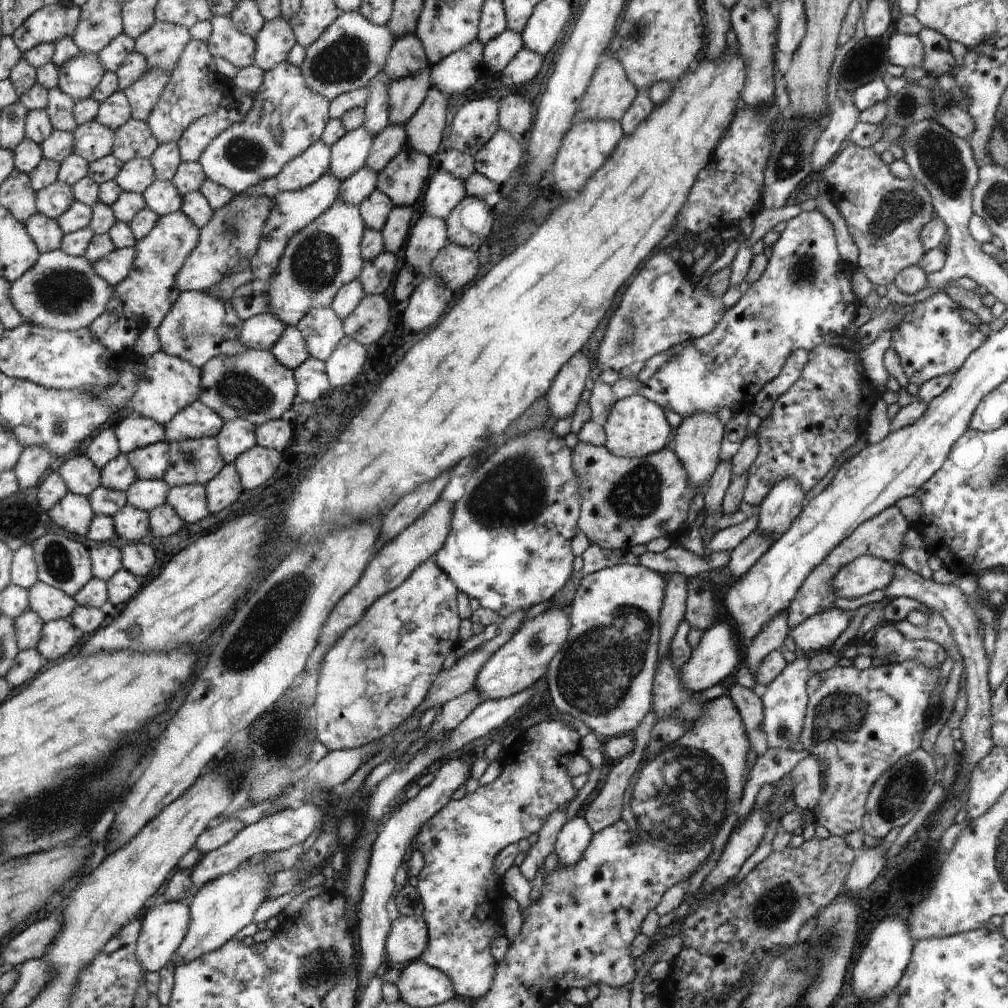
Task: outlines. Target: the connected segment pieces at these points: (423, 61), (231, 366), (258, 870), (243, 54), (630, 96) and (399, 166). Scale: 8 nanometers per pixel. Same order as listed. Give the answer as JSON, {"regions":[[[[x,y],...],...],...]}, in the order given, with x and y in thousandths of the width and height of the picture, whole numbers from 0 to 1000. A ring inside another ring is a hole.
{"regions":[[[[411,33],[392,37],[380,70],[389,81],[427,65],[418,40]]],[[[244,346],[237,352],[218,352],[201,365],[199,398],[223,418],[244,416],[255,424],[270,415],[278,416],[294,393],[294,370],[279,362],[266,346]]],[[[256,852],[245,855],[230,867],[206,876],[190,895],[190,915],[185,933],[173,952],[174,958],[191,955],[209,944],[218,942],[250,915],[255,901],[264,893],[267,868]]],[[[213,15],[210,23],[211,32],[204,43],[213,58],[230,61],[239,68],[252,64],[254,40],[238,32],[229,16]]],[[[602,56],[588,74],[571,120],[607,118],[615,121],[632,93],[633,87],[622,75],[618,63],[613,59]]],[[[403,145],[374,173],[372,187],[382,191],[391,204],[409,204],[424,181],[425,155]]]]}

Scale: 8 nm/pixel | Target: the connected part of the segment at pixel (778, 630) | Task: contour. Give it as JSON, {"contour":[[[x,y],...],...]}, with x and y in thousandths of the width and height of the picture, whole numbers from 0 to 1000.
{"contour":[[[777,606],[770,611],[764,619],[760,621],[749,632],[744,642],[740,644],[739,654],[737,657],[744,665],[744,669],[748,671],[750,677],[750,669],[756,656],[766,646],[774,645],[777,642],[777,637],[783,629],[783,621],[781,620],[781,606]]]}

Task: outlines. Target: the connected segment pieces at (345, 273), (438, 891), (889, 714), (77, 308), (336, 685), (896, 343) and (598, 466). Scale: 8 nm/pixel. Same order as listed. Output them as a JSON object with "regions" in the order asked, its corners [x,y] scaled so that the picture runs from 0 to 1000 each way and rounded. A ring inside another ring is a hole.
{"regions":[[[[334,198],[312,220],[292,232],[267,282],[268,311],[280,317],[284,324],[292,324],[308,307],[328,306],[335,287],[355,277],[361,268],[358,240],[363,228],[365,224],[356,204]]],[[[538,715],[524,722],[511,739],[498,747],[497,755],[499,764],[492,774],[483,779],[476,779],[470,786],[462,787],[456,794],[448,793],[440,802],[438,802],[427,814],[419,819],[411,831],[410,841],[417,843],[421,851],[421,859],[414,869],[414,882],[419,890],[419,908],[425,915],[426,924],[425,940],[417,951],[422,953],[424,957],[438,961],[439,965],[442,965],[442,968],[445,968],[446,972],[448,972],[449,981],[455,990],[460,992],[475,991],[488,979],[489,970],[492,966],[494,948],[490,948],[490,940],[486,940],[486,937],[490,937],[490,930],[498,929],[494,927],[494,922],[499,920],[496,919],[496,910],[499,907],[497,899],[504,890],[500,887],[498,871],[496,871],[489,862],[492,860],[492,849],[508,836],[513,836],[515,833],[518,833],[518,831],[524,831],[526,827],[538,823],[545,810],[555,805],[558,801],[562,803],[562,800],[565,798],[567,792],[571,790],[571,784],[567,782],[567,776],[565,776],[563,768],[562,768],[562,760],[563,760],[563,756],[567,755],[567,750],[569,750],[569,746],[571,746],[571,742],[573,742],[573,733],[575,733],[575,730],[571,730],[571,724],[569,724],[567,720],[563,720],[560,716],[556,715]]],[[[907,654],[898,658],[881,658],[853,665],[828,660],[819,666],[805,670],[801,677],[801,705],[797,725],[796,743],[804,749],[810,749],[816,756],[818,781],[808,801],[809,815],[817,819],[824,828],[837,831],[841,827],[856,821],[858,796],[867,778],[880,762],[891,756],[895,750],[903,748],[913,741],[913,728],[917,724],[917,706],[921,700],[923,688],[933,686],[940,664],[932,662],[923,666]]],[[[63,247],[41,251],[36,264],[29,268],[20,278],[13,281],[12,298],[16,306],[27,315],[28,319],[39,321],[59,328],[76,328],[90,324],[99,313],[107,309],[108,302],[114,293],[114,284],[101,276],[93,266],[93,261],[83,255],[74,255]]],[[[431,554],[391,587],[379,590],[359,619],[345,623],[318,656],[312,732],[326,745],[354,743],[396,722],[419,698],[440,653],[454,639],[454,584]]],[[[929,290],[918,299],[909,301],[886,327],[884,343],[889,347],[893,361],[903,380],[917,381],[923,376],[948,369],[973,344],[978,333],[954,315],[954,308],[940,292]]],[[[574,438],[568,446],[568,460],[576,486],[573,527],[577,527],[587,541],[598,545],[620,548],[631,540],[663,533],[681,518],[685,498],[690,492],[681,464],[672,449],[662,442],[632,455],[612,453],[600,442]]]]}

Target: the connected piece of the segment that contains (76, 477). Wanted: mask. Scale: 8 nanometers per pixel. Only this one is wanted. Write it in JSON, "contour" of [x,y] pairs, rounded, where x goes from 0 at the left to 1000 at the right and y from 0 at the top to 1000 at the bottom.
{"contour":[[[86,450],[78,451],[64,458],[60,466],[71,489],[91,492],[102,481],[102,465]]]}

